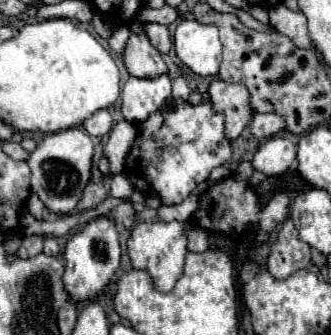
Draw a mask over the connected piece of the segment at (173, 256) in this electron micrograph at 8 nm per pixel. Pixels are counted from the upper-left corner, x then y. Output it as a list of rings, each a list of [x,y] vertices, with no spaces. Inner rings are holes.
[[[141,222],[131,230],[127,240],[127,252],[131,256],[131,264],[135,270],[145,270],[159,292],[171,292],[175,282],[183,274],[183,262],[187,256],[187,222]]]

